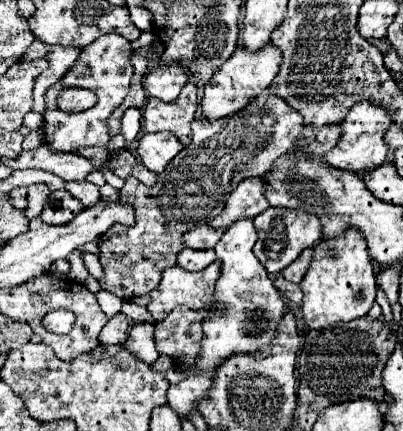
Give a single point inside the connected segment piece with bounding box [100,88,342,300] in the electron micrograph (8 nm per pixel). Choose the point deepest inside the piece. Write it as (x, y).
(193, 188)

